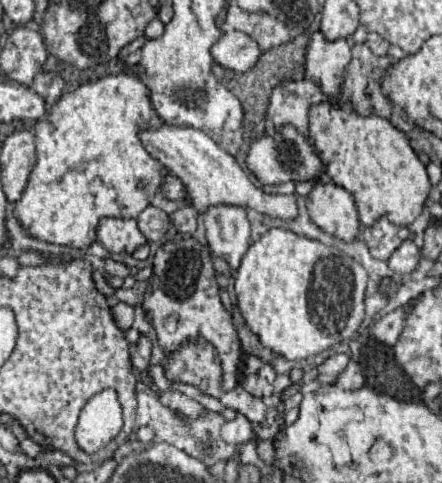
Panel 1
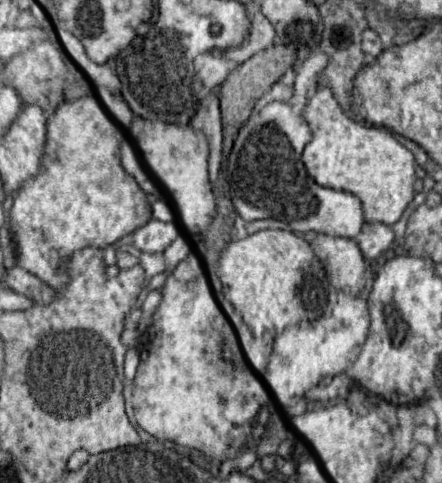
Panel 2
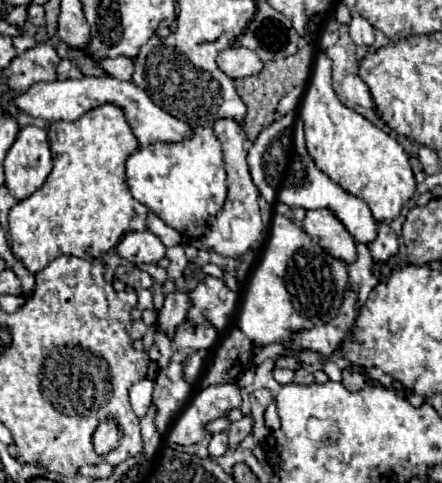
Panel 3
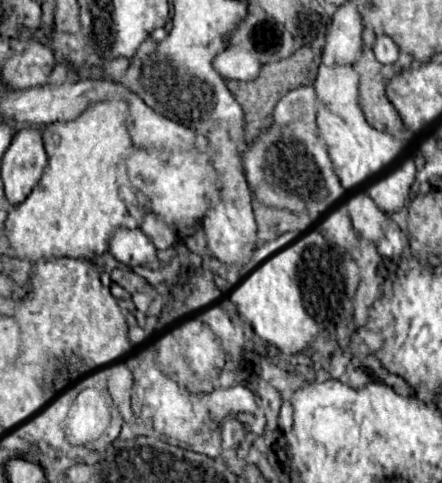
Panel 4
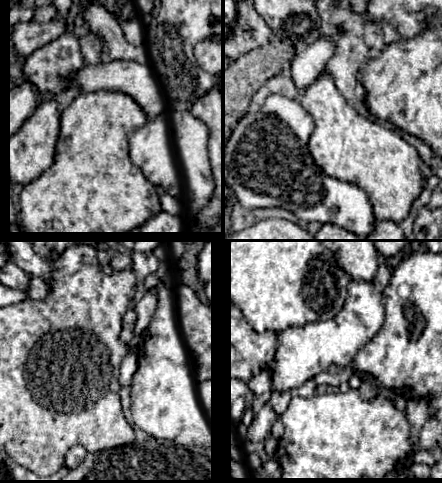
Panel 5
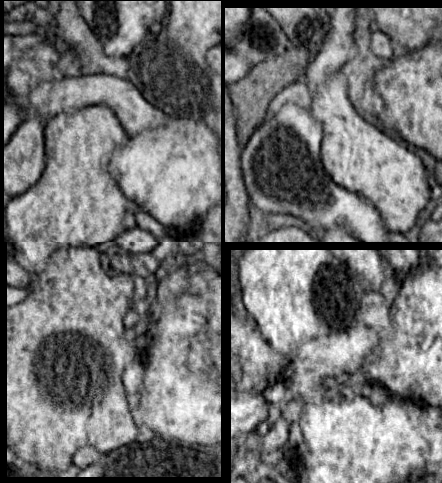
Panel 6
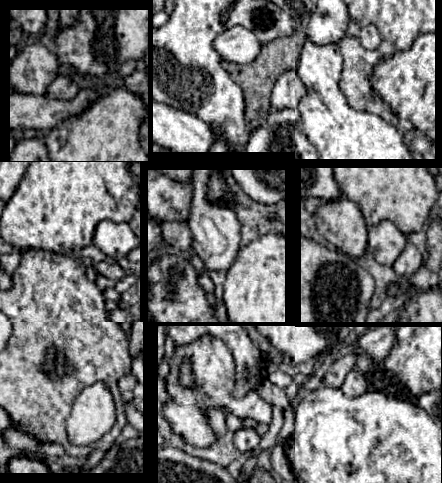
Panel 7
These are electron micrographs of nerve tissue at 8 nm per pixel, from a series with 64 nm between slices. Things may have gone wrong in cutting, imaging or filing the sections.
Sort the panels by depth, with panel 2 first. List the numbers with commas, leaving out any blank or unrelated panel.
2, 5, 6, 3, 4, 7, 1

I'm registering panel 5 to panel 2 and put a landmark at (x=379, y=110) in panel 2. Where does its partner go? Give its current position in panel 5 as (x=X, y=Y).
(x=383, y=104)

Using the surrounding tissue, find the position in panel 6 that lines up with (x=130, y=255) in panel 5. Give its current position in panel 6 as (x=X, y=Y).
(x=129, y=257)

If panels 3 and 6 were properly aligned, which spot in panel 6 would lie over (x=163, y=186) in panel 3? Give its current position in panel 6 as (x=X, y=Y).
(x=155, y=182)

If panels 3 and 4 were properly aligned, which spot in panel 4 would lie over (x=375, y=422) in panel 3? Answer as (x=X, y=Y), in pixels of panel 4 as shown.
(x=380, y=421)

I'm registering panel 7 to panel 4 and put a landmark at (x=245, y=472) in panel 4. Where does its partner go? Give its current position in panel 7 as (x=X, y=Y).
(x=258, y=480)

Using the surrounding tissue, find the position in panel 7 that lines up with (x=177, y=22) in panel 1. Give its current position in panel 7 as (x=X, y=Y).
(x=182, y=13)

